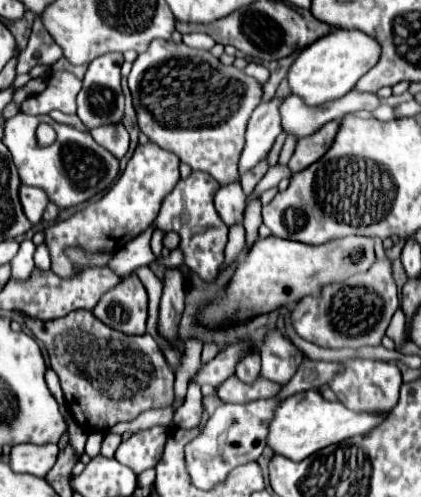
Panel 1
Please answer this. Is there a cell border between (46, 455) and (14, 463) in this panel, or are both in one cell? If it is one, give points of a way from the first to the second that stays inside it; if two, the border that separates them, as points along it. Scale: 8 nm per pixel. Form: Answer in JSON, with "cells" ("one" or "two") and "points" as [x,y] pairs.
{"cells":"one","points":[[30,458]]}

